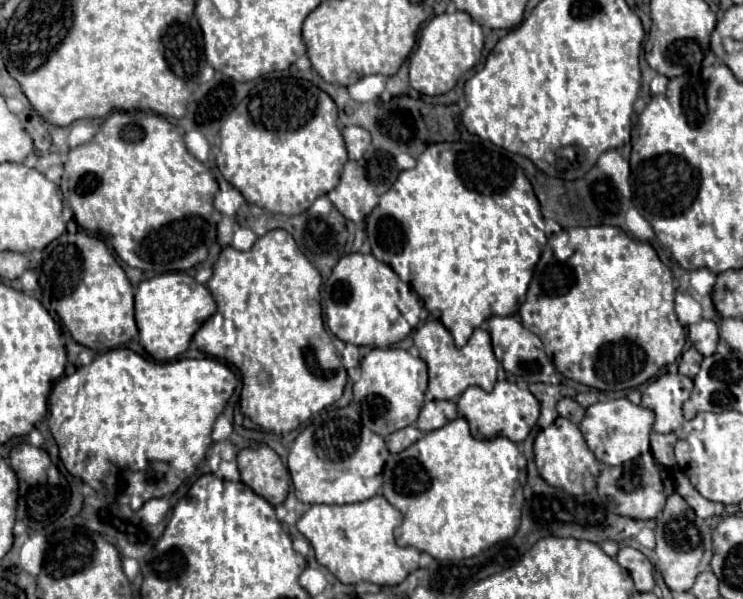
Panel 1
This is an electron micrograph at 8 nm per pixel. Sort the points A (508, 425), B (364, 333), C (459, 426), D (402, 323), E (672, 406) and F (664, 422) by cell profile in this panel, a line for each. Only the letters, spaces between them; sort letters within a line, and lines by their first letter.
A
B D
C
E F

